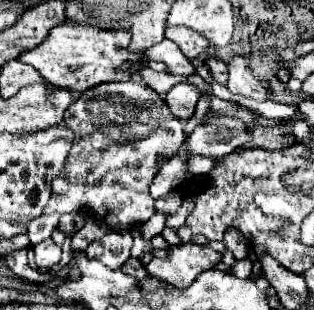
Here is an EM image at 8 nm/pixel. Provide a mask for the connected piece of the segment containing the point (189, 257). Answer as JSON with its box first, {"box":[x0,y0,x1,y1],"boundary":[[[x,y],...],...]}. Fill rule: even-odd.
{"box":[145,242,221,288],"boundary":[[[187,242],[181,246],[169,248],[169,256],[165,260],[153,258],[149,264],[145,264],[145,268],[151,274],[163,278],[165,282],[177,288],[185,288],[185,286],[191,286],[197,274],[209,268],[215,268],[217,264],[221,264],[219,252],[215,252],[209,246],[197,246]]]}

